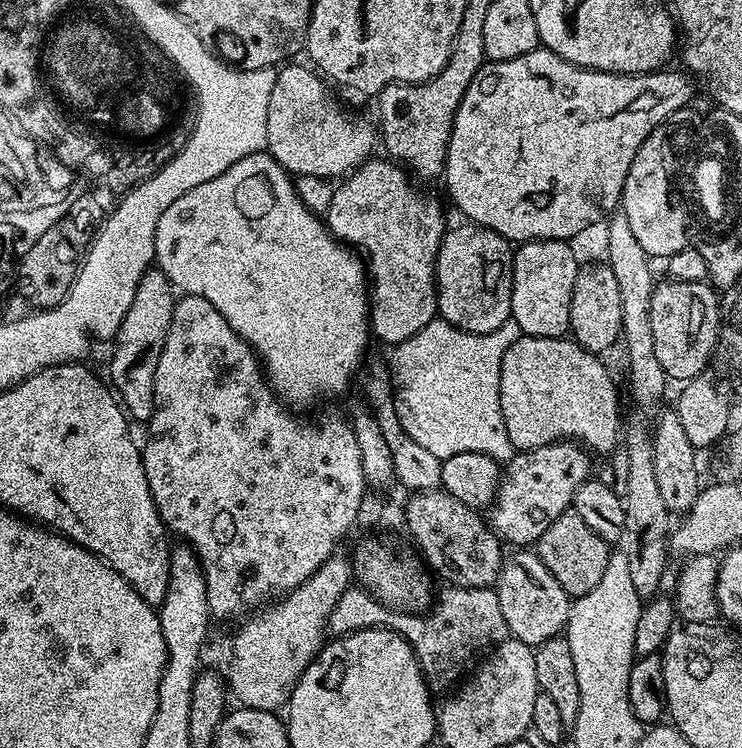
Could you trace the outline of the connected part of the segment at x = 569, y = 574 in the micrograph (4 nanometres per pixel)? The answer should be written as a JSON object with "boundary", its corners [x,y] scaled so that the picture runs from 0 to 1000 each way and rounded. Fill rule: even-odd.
{"boundary":[[[767,682],[747,693],[741,703],[736,703],[733,713],[721,725],[720,737],[736,757],[736,762],[747,767],[747,778],[757,783],[767,799],[775,799],[795,794],[795,789],[806,783],[819,755],[822,730],[811,718],[801,714],[801,709],[795,709],[795,703],[790,703],[790,698],[784,698],[784,693],[779,693],[776,684]]]}

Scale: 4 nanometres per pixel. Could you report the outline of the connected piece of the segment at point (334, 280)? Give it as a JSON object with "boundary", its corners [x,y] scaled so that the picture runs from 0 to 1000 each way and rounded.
{"boundary":[[[360,202],[344,203],[315,217],[315,222],[294,233],[294,238],[283,238],[272,243],[272,249],[251,254],[251,259],[245,259],[240,270],[229,270],[229,275],[224,275],[224,286],[213,291],[208,353],[224,366],[233,386],[256,396],[278,398],[278,404],[283,404],[283,409],[288,409],[288,414],[294,414],[294,420],[299,420],[299,425],[310,430],[313,440],[342,467],[357,504],[367,515],[367,523],[384,541],[415,540],[425,529],[458,529],[473,516],[480,496],[492,491],[491,469],[496,465],[496,455],[499,456],[499,374],[493,368],[492,349],[484,336],[454,321],[427,285],[416,282],[399,257],[395,237]]]}

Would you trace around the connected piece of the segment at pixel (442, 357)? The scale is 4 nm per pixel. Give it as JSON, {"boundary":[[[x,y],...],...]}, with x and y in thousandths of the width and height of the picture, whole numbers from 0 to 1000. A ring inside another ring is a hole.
{"boundary":[[[686,425],[660,447],[639,447],[613,439],[606,430],[585,426],[574,430],[558,452],[547,452],[547,457],[532,461],[520,477],[523,501],[528,505],[528,536],[536,553],[536,564],[542,564],[542,575],[549,587],[563,591],[573,602],[580,602],[597,616],[609,608],[643,606],[660,612],[683,618],[690,614],[693,600],[687,591],[687,580],[682,580],[682,564],[677,559],[677,537],[674,536],[674,501],[677,500],[677,479],[687,463],[702,449],[698,430]]]}

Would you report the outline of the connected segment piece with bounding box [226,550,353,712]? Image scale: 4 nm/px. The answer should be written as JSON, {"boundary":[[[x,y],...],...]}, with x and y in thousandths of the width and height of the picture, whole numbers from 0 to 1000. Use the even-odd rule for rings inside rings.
{"boundary":[[[464,737],[450,738],[449,743],[441,747],[407,783],[387,793],[377,803],[357,814],[356,821],[345,826],[338,825],[329,832],[332,834],[313,858],[307,904],[305,902],[309,926],[311,932],[314,928],[325,945],[372,952],[387,943],[396,916],[439,858],[445,821],[449,820],[465,789],[473,785],[476,771],[473,739]]]}

